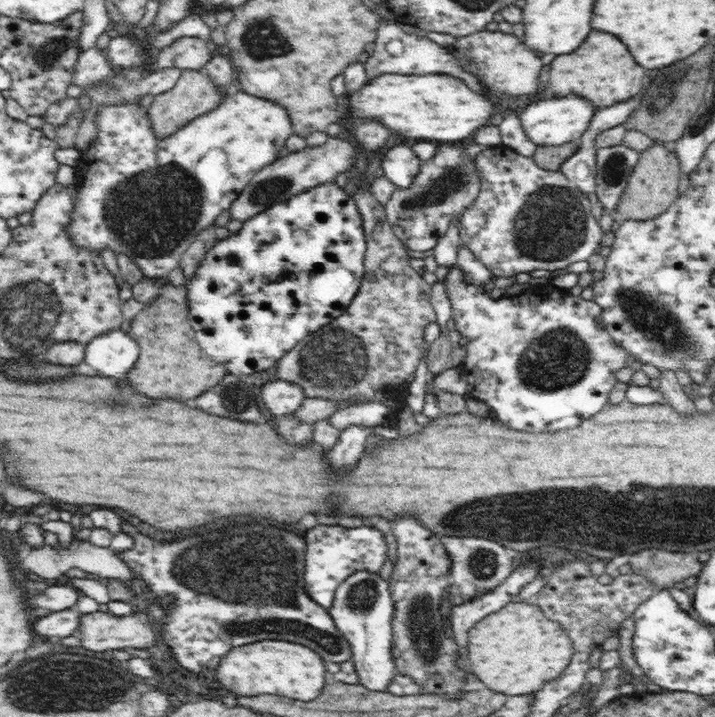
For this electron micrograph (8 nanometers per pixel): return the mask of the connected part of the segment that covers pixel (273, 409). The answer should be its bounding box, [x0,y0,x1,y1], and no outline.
[261,380,306,416]

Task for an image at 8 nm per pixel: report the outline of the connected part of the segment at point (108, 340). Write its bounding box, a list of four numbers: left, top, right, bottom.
[83,329,139,378]

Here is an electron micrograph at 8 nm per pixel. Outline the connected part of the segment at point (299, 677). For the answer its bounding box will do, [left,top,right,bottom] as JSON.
[216,640,325,700]

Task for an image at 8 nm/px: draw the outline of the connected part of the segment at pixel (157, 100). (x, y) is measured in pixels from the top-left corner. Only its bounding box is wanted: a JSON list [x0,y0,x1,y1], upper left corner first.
[147,70,228,139]

